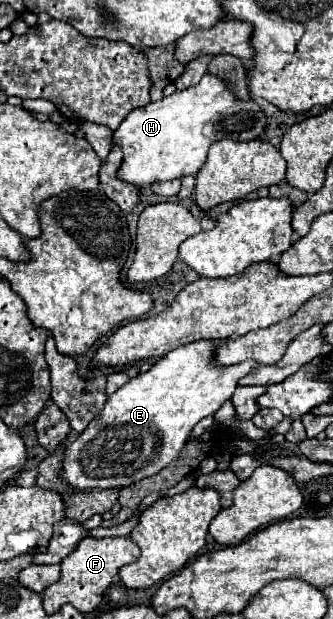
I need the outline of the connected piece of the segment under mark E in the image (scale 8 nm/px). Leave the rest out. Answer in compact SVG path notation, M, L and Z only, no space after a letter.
M194 342L168 352L148 372L108 396L102 412L88 428L66 444L60 480L78 490L122 488L148 478L178 458L192 428L232 398L238 380L254 370L256 362L218 368L212 364L214 342Z

